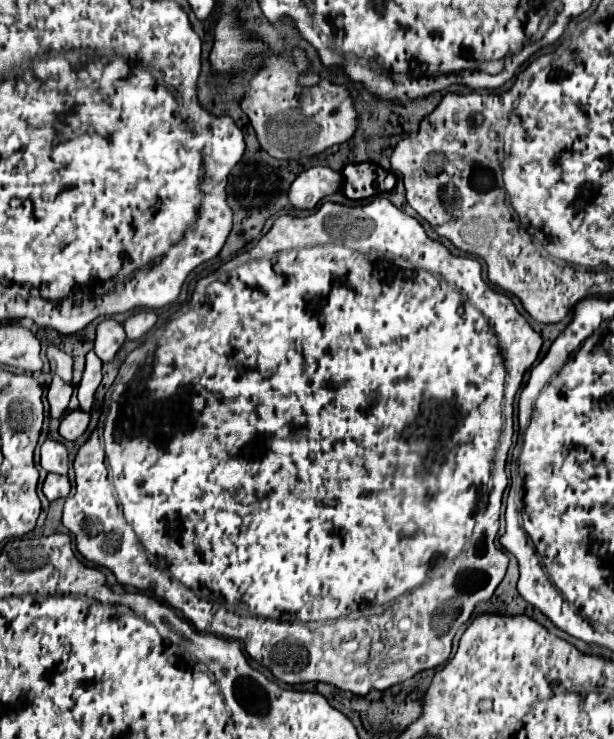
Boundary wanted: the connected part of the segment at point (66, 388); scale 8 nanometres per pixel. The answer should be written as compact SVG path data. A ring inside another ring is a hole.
M54 377L50 383L50 389L48 389L48 395L46 395L48 403L50 403L50 415L54 419L60 419L66 413L70 395L72 395L72 385L64 383L60 377Z

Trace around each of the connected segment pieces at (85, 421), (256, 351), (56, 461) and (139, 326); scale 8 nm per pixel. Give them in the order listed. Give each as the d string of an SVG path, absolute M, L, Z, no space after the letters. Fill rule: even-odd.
M82 409L70 411L60 423L60 435L68 441L74 441L86 433L88 425L90 425L90 413L86 413Z
M375 197L370 203L356 205L356 207L326 201L320 205L318 211L313 211L310 217L290 217L289 214L278 217L274 221L272 229L264 237L260 237L260 241L252 249L238 253L230 261L221 265L218 270L200 279L188 302L188 311L177 310L159 328L160 330L156 329L158 337L152 337L152 339L148 339L148 343L142 343L122 363L116 381L112 383L112 387L106 391L106 397L104 397L102 425L96 427L96 431L90 435L90 439L76 453L76 461L74 461L76 493L66 497L64 517L62 517L64 527L70 533L74 533L74 537L76 537L76 549L88 561L110 569L116 575L118 583L160 595L164 599L164 603L168 603L170 607L178 607L184 613L184 617L188 621L192 621L192 625L198 631L242 641L252 659L256 659L260 665L268 667L276 679L280 679L288 685L322 681L322 683L330 683L342 691L350 691L354 695L368 695L370 689L384 691L396 683L402 683L402 681L414 677L418 671L442 665L450 657L452 639L454 639L458 627L462 627L472 617L474 607L478 603L488 601L494 595L494 589L504 579L504 573L508 567L508 555L496 547L496 535L498 535L498 517L500 517L500 501L502 501L500 491L504 493L504 489L506 489L506 477L504 477L506 457L504 455L508 455L514 435L510 407L514 403L525 372L536 361L540 347L542 347L542 337L536 331L532 331L532 327L524 321L524 317L516 309L511 297L490 288L488 283L482 279L482 266L476 259L452 255L442 243L432 241L426 235L424 227L418 223L418 219L402 213L388 199ZM338 241L350 241L350 247L346 247L344 243L338 243ZM426 381L428 381L428 419L416 419L418 413L422 411L422 403L426 399L424 397ZM476 521L478 521L478 537L476 537L474 545L470 545L472 535L468 539L468 523L474 523L474 527L476 527ZM172 577L178 579L188 589L172 589Z
M46 439L40 449L40 465L48 473L66 475L68 473L68 451L66 451L64 443Z
M140 311L140 313L132 315L132 317L128 317L126 323L124 323L126 339L130 339L130 341L140 339L142 335L146 335L146 333L154 327L156 319L158 319L158 317L156 317L154 311Z

